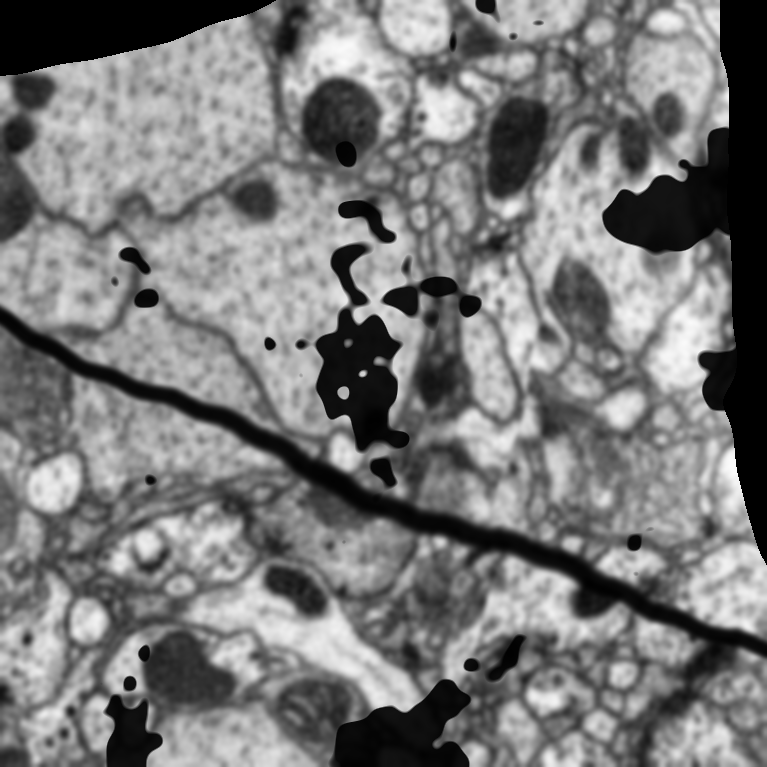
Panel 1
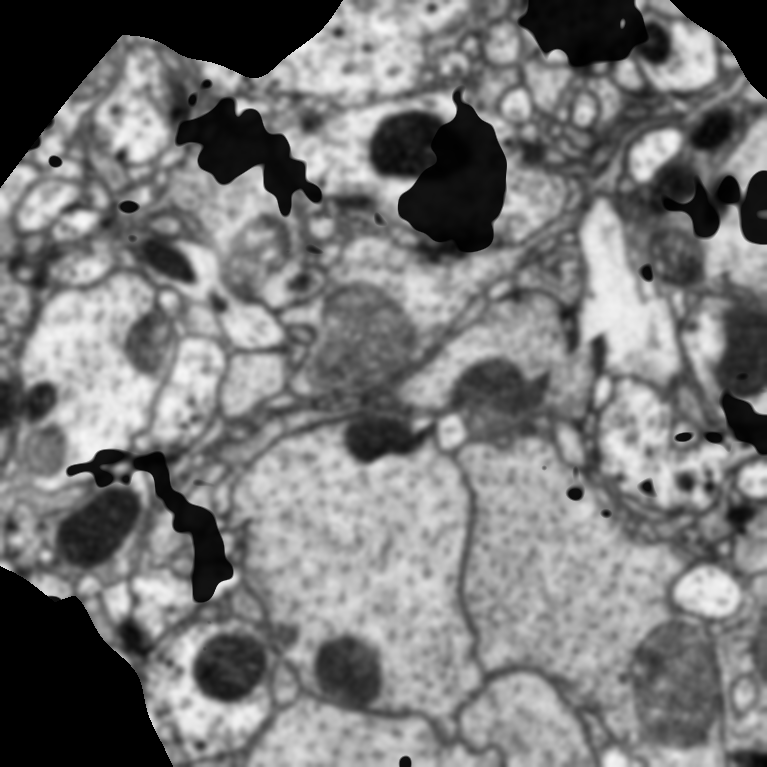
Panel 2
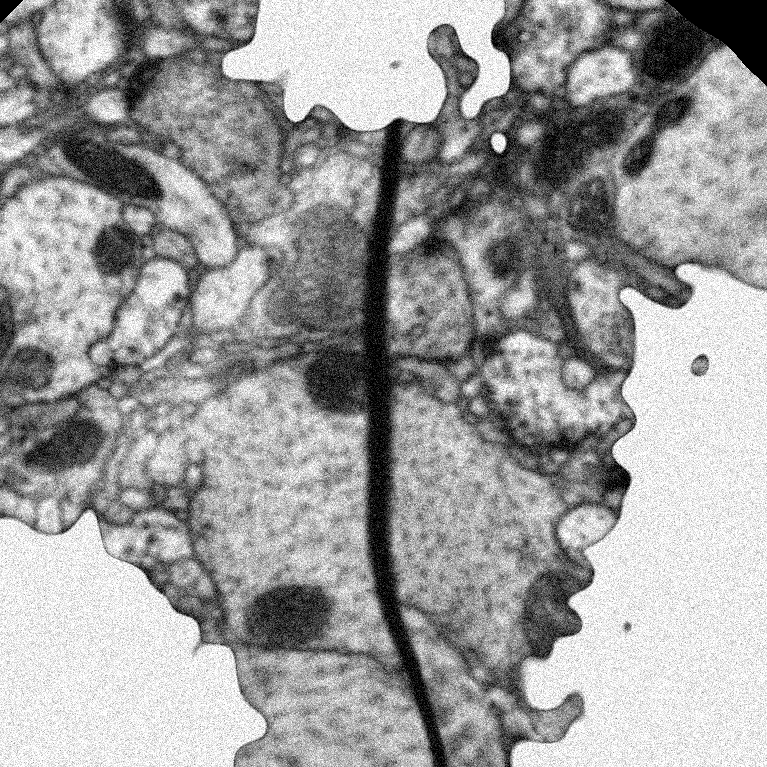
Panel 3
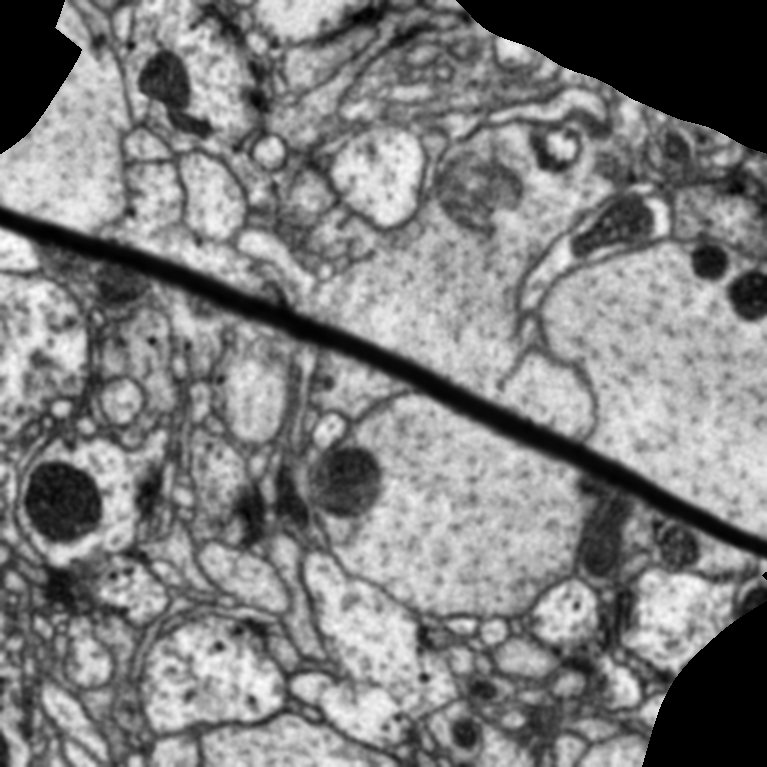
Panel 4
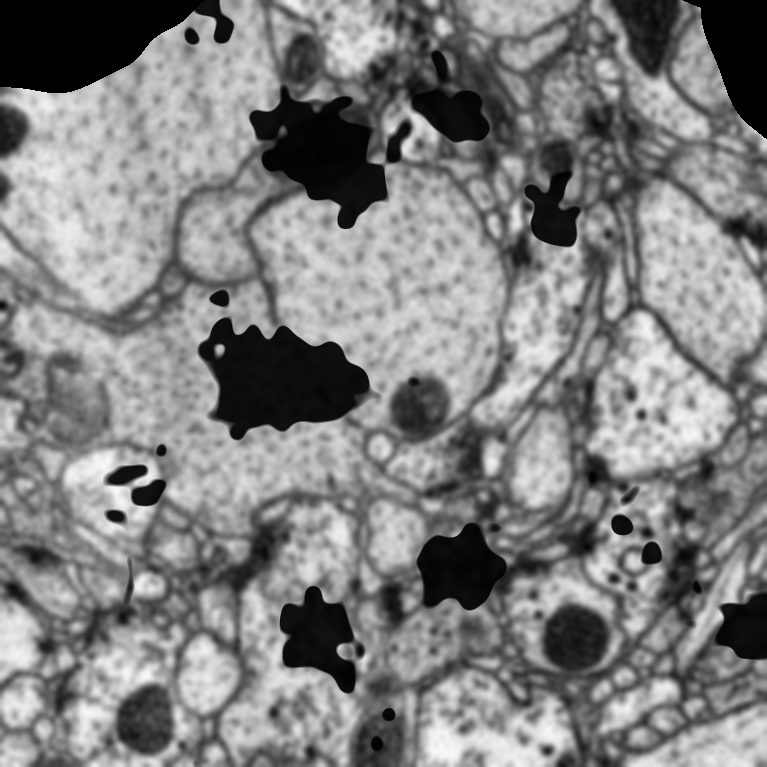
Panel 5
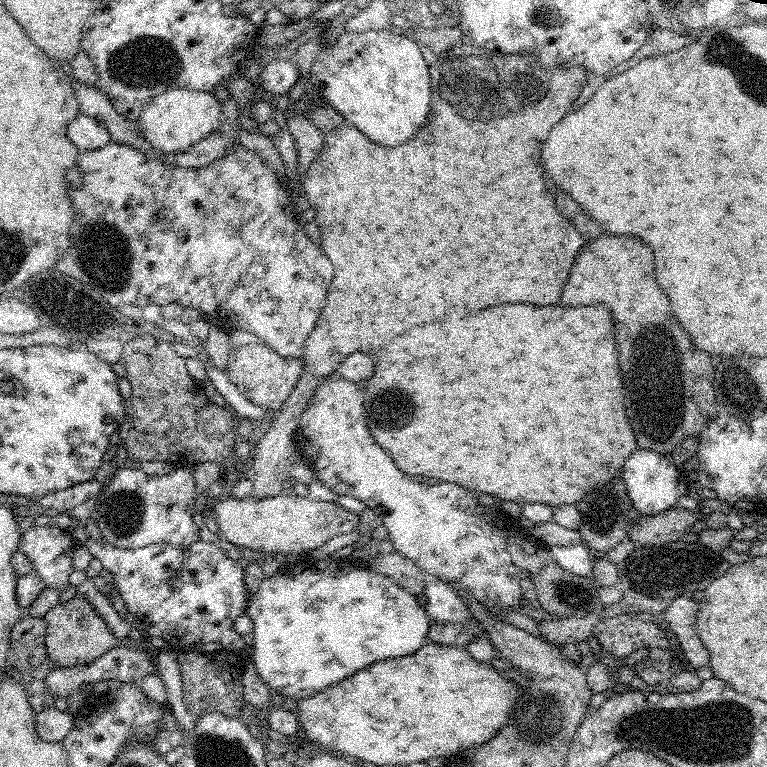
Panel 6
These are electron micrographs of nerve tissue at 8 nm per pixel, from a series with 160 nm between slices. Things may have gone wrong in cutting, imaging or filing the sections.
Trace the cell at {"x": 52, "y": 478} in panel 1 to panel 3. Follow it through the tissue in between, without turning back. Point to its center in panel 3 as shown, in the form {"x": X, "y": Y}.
{"x": 592, "y": 536}

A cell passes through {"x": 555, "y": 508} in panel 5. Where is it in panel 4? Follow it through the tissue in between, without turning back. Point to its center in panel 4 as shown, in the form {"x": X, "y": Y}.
{"x": 249, "y": 579}

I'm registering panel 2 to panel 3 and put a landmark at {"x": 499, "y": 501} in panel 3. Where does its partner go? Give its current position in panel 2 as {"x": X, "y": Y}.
{"x": 624, "y": 565}

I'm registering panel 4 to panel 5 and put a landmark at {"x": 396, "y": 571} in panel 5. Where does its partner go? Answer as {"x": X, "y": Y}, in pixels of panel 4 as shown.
{"x": 220, "y": 364}

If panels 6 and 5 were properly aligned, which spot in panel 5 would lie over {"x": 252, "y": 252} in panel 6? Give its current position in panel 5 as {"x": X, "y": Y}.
{"x": 296, "y": 577}

